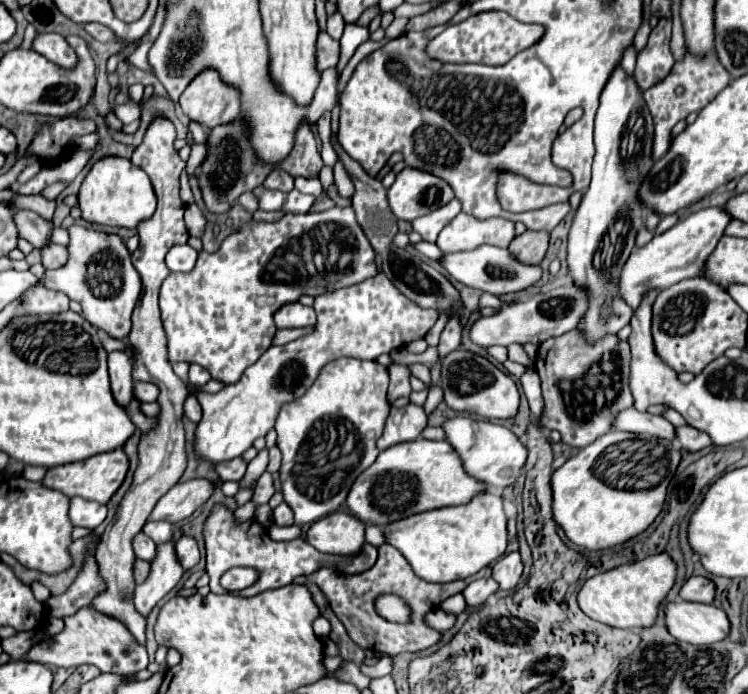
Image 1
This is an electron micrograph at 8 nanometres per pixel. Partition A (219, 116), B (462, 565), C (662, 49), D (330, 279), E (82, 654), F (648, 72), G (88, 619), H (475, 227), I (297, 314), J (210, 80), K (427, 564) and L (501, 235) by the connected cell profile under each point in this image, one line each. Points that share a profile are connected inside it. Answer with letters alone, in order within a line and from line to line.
A J
B K
C F
D
E G
H L
I

